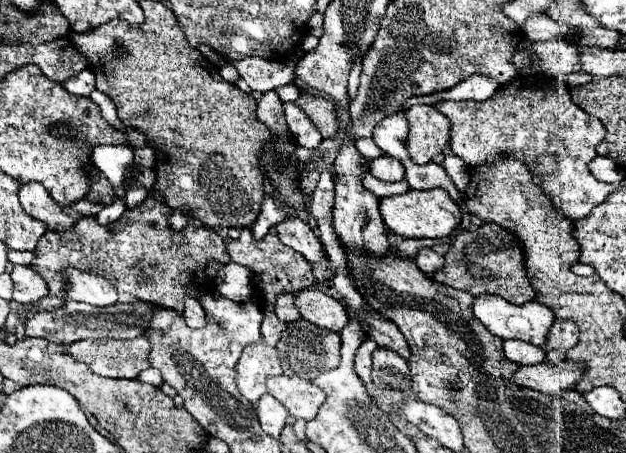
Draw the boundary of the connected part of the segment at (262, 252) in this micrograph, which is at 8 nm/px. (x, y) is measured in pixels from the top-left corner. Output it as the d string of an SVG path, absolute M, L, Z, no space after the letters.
M274 227L268 231L268 235L262 241L254 241L252 231L250 229L242 229L240 239L230 241L228 243L228 253L232 257L234 263L240 263L244 267L248 267L252 271L252 285L254 285L254 293L258 293L256 297L260 297L258 305L264 313L264 323L262 323L262 337L268 345L276 345L280 339L280 333L286 329L286 323L282 323L276 313L274 313L274 301L276 295L280 293L296 293L300 289L308 289L316 285L316 277L312 273L312 265L302 259L302 255L298 255L296 251L290 251L286 245L280 243L278 233L274 231Z

